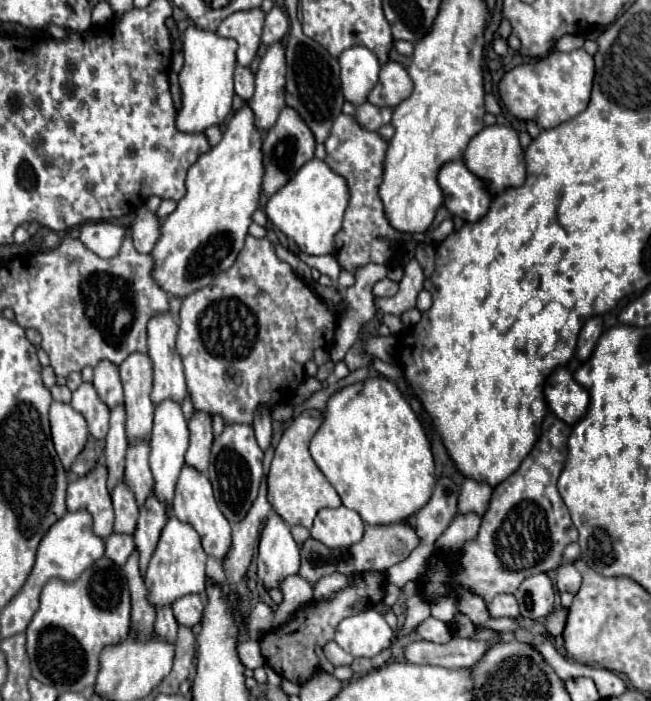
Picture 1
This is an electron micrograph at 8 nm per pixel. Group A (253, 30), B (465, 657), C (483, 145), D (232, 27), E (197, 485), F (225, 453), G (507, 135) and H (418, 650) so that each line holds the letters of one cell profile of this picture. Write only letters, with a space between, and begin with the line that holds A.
A D
B H
C G
E
F

